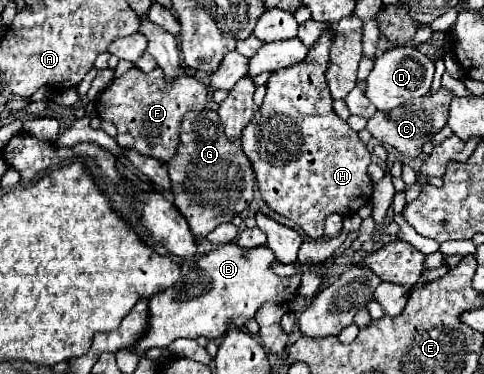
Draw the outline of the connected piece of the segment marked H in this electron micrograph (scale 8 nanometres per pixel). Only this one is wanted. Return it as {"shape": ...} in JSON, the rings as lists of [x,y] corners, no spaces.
{"shape":[[[325,32],[305,62],[273,72],[265,100],[241,136],[241,148],[253,166],[261,198],[273,212],[291,218],[309,238],[323,236],[323,222],[329,214],[351,216],[373,194],[367,174],[371,154],[357,132],[331,108],[333,100],[325,82],[331,42],[333,36]]]}

